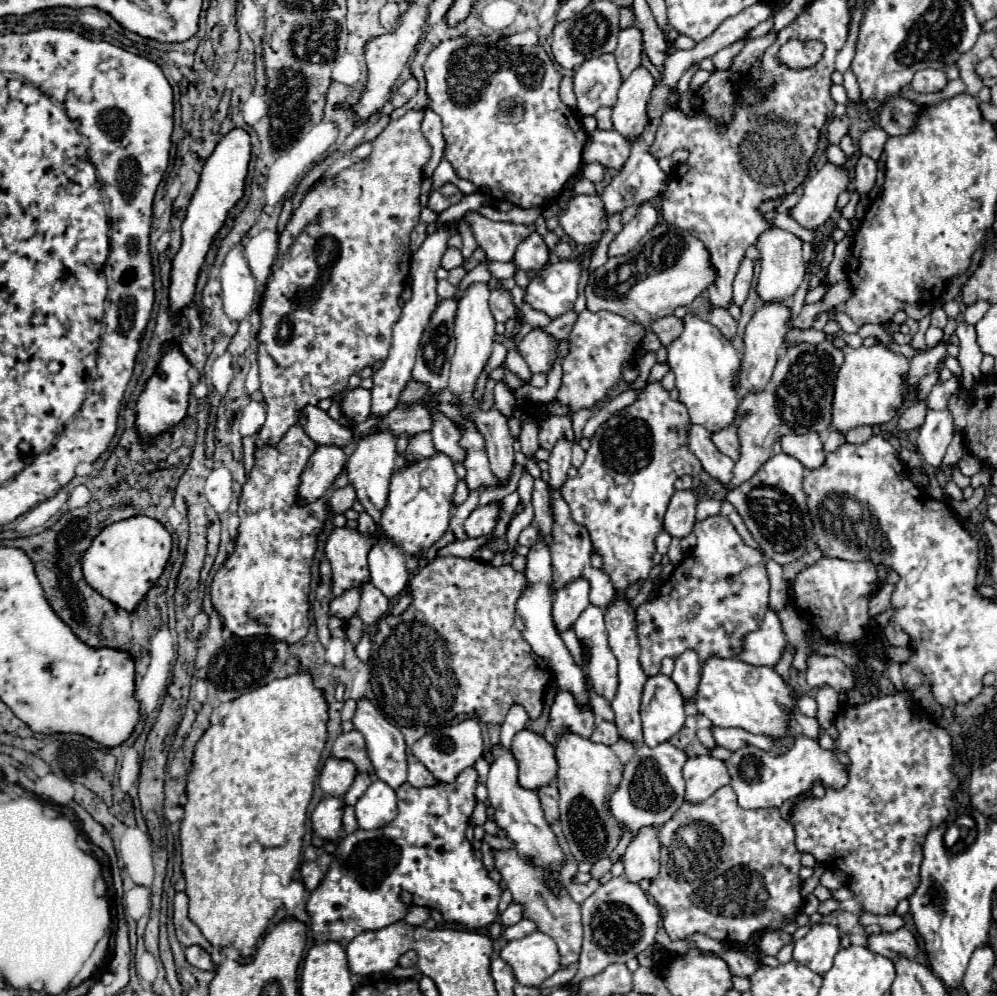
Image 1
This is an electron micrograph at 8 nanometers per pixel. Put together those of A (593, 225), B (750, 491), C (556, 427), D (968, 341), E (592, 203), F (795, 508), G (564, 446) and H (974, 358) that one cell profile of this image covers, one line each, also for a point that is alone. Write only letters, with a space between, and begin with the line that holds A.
A E
B F
C
D H
G

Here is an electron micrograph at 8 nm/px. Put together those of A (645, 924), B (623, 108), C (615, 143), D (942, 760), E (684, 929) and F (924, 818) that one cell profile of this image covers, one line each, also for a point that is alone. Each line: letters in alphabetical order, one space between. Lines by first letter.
A
B
C
D F
E

